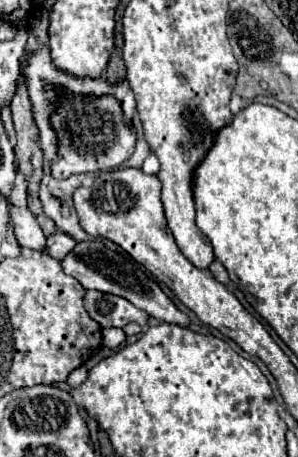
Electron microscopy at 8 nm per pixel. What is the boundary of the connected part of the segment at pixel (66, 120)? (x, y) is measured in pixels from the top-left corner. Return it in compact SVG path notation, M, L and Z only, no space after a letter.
M55 87L57 103L49 117L51 127L57 135L57 155L59 159L51 165L51 175L55 179L67 179L75 173L85 171L107 171L123 161L127 161L137 143L137 133L123 119L121 103L111 95L69 95L65 87Z

